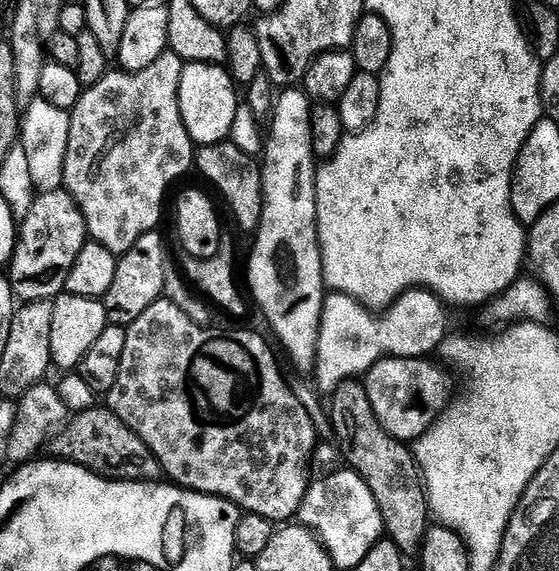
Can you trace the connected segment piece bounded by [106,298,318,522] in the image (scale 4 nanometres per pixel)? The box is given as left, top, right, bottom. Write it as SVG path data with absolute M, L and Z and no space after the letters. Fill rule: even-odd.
M168 299L155 300L133 324L127 325L125 348L116 381L106 393L106 407L122 418L122 422L130 420L130 430L142 438L173 485L202 492L208 498L226 500L245 513L273 522L291 521L299 513L302 498L308 493L308 459L316 448L317 425L300 424L300 436L296 436L300 444L288 444L288 448L284 448L284 444L264 444L264 448L260 448L260 444L236 444L236 440L240 440L244 432L252 432L252 428L248 428L248 424L232 424L232 420L240 420L236 400L232 398L234 390L238 390L238 386L248 386L246 378L277 371L278 364L258 333L228 333L219 332L216 328L199 328L174 301ZM162 326L172 328L174 334L166 350L154 350L158 336L162 336L158 334L158 328ZM260 452L284 452L284 456L260 456Z

